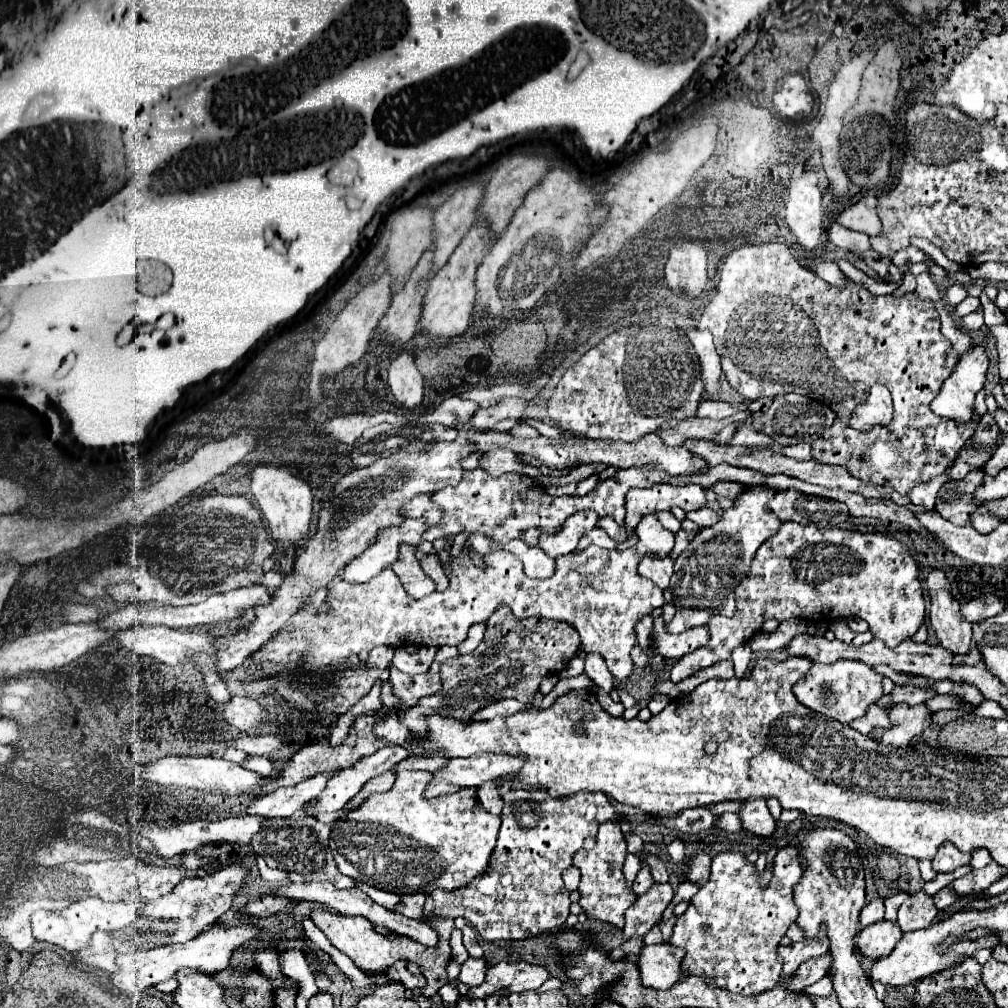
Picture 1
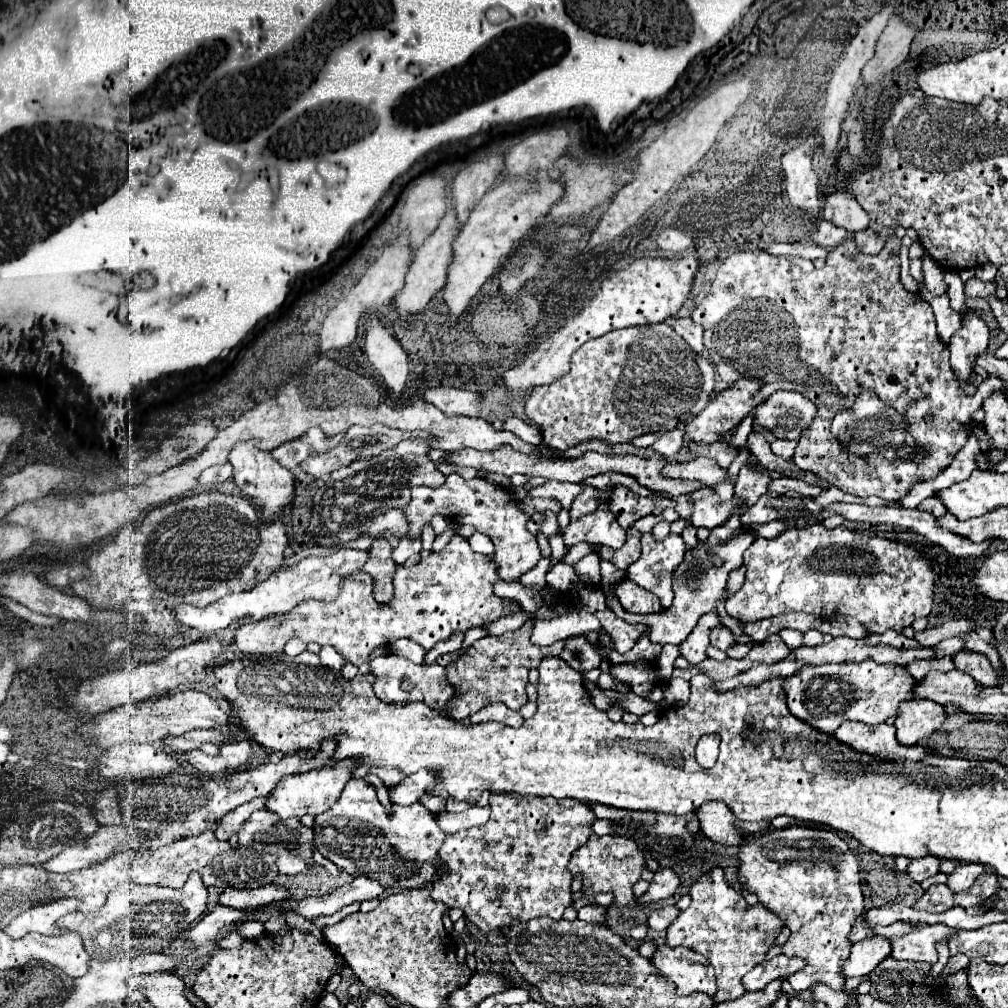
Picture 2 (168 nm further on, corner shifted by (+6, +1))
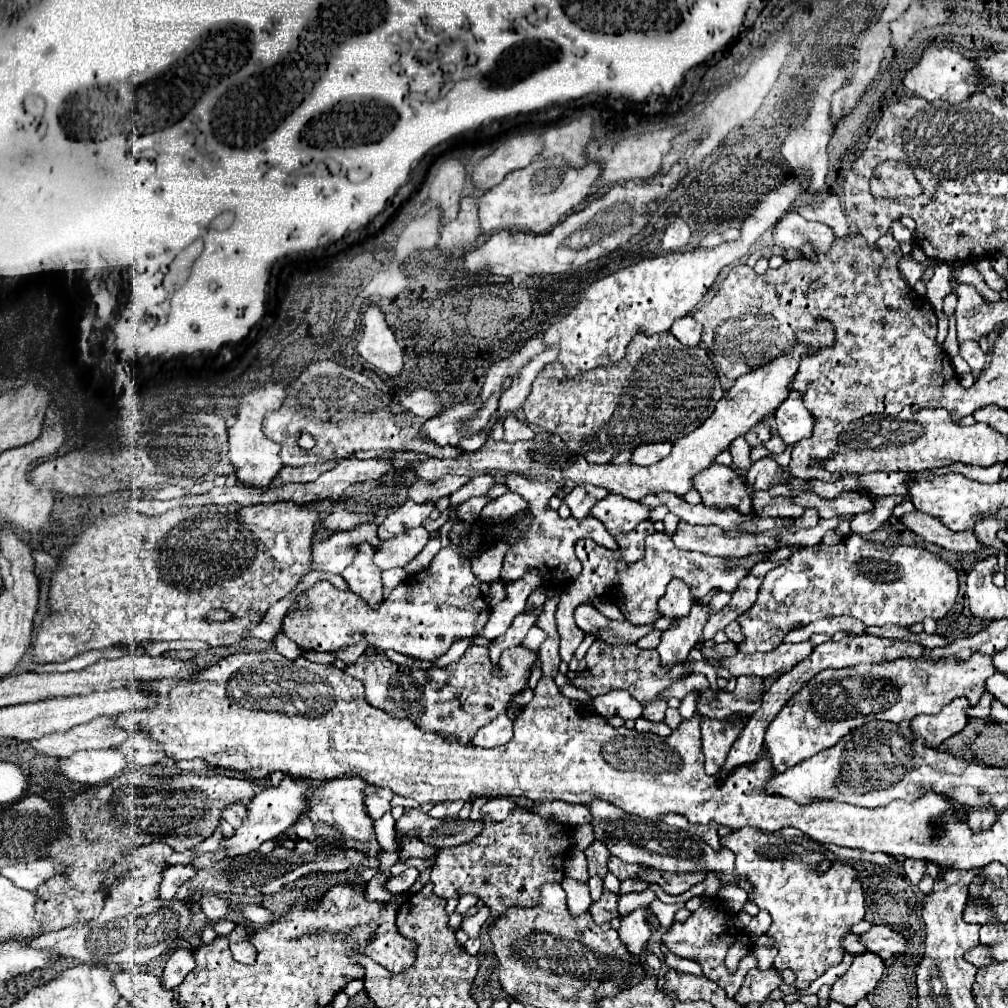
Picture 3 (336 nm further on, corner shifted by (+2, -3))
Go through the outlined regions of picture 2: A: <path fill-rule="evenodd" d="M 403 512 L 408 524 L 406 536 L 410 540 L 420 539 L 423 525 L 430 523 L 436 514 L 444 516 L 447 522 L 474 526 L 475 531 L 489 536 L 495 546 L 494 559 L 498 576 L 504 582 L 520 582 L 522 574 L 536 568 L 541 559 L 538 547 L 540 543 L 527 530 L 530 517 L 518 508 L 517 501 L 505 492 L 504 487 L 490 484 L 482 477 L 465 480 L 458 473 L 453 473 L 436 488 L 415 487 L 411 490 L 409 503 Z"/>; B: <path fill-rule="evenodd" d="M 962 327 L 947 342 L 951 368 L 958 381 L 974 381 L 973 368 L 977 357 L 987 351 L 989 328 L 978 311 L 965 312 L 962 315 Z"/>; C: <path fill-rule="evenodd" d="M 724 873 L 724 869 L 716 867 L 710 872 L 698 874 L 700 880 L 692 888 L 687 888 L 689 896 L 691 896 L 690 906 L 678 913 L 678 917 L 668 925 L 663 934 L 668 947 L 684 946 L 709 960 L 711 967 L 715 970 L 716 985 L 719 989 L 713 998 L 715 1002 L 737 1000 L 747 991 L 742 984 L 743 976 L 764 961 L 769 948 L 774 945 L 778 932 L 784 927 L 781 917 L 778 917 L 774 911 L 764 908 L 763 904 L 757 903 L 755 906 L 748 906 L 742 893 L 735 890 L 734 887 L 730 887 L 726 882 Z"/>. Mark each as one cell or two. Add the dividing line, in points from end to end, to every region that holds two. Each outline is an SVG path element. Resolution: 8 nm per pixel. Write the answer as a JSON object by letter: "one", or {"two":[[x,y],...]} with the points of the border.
{"A":"one","B":"one","C":"one"}

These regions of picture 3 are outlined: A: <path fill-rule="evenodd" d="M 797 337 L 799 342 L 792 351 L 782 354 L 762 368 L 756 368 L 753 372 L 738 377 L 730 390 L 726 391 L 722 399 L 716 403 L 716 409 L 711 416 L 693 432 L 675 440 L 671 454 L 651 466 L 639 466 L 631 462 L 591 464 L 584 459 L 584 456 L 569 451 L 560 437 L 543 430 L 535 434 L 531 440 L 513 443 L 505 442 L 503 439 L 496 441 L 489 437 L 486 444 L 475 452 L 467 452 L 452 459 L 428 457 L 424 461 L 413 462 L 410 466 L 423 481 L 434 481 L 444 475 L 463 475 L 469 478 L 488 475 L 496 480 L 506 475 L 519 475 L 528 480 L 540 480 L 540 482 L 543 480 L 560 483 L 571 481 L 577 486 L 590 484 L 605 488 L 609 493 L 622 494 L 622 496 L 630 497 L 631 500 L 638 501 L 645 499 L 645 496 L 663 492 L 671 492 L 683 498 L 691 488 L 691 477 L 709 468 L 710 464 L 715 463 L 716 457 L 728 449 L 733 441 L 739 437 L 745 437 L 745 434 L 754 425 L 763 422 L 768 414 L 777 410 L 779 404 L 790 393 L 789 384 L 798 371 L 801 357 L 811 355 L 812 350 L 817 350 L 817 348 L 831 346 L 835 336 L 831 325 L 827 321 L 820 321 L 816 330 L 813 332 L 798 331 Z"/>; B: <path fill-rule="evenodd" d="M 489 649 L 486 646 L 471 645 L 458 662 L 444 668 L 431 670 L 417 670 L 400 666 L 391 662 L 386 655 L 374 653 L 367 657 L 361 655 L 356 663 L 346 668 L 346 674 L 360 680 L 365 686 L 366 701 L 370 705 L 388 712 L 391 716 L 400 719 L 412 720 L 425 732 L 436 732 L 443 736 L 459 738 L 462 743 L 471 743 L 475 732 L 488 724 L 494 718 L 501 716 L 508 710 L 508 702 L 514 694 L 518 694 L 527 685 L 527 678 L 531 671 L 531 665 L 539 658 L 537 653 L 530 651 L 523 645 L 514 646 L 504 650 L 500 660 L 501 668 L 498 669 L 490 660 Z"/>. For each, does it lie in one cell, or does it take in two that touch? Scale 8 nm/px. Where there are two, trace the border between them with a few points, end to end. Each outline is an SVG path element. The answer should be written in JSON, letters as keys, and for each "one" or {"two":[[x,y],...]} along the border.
{"A":"one","B":"one"}

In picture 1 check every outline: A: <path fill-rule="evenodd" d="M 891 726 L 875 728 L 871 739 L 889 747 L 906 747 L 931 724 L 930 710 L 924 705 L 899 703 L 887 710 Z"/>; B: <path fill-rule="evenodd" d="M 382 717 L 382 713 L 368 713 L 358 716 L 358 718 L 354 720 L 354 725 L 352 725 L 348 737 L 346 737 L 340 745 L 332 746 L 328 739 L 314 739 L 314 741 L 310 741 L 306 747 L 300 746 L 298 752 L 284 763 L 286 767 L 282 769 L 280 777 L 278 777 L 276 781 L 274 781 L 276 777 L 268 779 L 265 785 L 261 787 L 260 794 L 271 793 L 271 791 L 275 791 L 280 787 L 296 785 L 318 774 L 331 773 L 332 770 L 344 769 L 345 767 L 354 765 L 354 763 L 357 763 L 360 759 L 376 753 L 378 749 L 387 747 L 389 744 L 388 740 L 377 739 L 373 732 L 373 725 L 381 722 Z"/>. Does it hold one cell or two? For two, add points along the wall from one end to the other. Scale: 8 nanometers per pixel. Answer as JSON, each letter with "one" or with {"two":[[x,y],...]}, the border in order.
{"A":"one","B":"one"}

